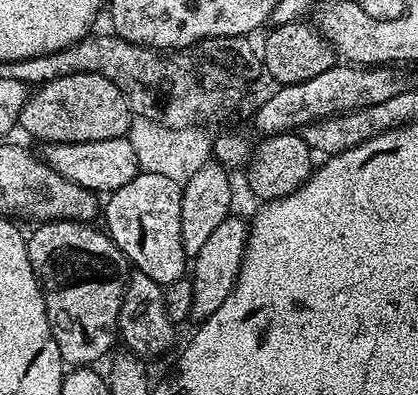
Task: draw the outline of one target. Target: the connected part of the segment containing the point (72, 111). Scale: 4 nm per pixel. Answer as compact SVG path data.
M97 73L59 75L53 81L36 86L21 109L18 126L35 139L49 143L84 143L121 139L131 128L133 112L121 89Z

